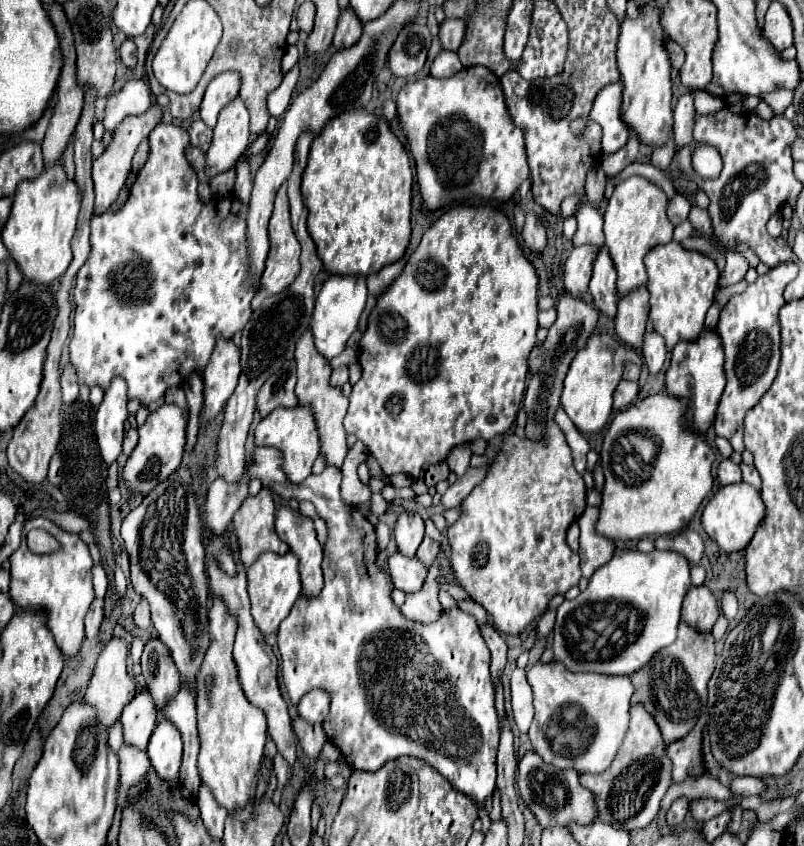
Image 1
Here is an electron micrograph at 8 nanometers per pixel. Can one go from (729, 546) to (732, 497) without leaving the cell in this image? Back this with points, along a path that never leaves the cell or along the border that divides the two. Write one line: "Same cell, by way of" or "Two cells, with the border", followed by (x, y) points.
Same cell, by way of (723, 521)

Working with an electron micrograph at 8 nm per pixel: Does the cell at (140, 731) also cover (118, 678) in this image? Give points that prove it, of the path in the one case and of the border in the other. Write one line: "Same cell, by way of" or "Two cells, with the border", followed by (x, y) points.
Two cells, with the border (119, 719), (121, 717), (121, 714), (123, 713), (123, 710), (125, 709), (125, 706), (135, 697), (135, 694), (138, 690)

